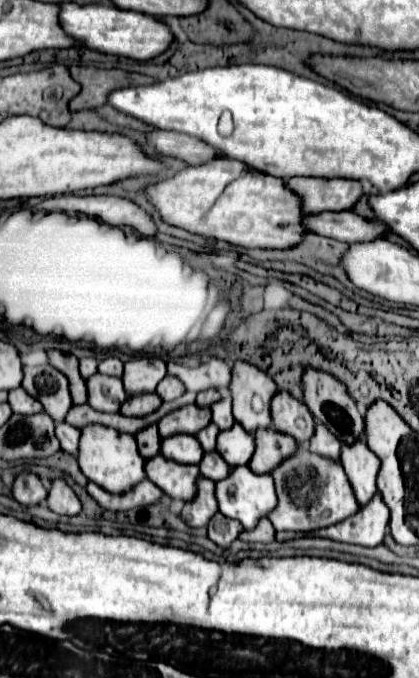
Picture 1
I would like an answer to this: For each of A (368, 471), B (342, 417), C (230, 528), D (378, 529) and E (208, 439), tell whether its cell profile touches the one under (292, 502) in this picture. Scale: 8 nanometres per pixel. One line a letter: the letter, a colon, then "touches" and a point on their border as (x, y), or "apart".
A: touches (349, 484)
B: apart
C: apart
D: touches (340, 520)
E: apart

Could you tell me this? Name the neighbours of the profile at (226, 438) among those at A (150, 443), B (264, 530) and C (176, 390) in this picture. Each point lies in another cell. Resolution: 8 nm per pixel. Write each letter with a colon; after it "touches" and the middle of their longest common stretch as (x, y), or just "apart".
A: apart
B: apart
C: apart

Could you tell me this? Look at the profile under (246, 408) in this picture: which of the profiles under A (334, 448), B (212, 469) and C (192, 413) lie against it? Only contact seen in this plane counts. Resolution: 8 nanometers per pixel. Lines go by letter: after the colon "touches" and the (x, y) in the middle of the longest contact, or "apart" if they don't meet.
A: apart
B: apart
C: apart

